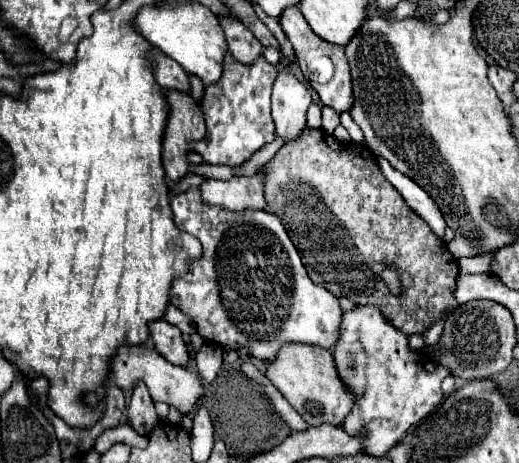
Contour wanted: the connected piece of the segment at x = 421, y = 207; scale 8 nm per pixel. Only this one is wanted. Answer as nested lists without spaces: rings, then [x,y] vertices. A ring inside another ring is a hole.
[[[378,158],[378,166],[380,166],[382,174],[388,178],[388,182],[402,194],[402,198],[406,198],[406,204],[428,222],[428,226],[440,240],[444,240],[446,222],[444,222],[442,212],[436,206],[436,202],[430,198],[430,194],[424,188],[420,188],[414,180],[410,180],[408,176],[402,176],[402,172],[392,168],[384,158]]]

